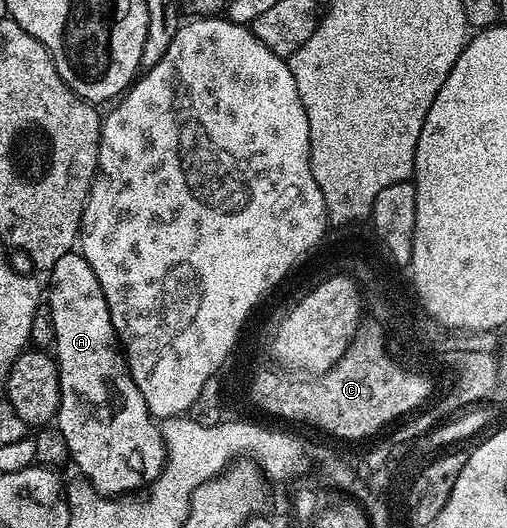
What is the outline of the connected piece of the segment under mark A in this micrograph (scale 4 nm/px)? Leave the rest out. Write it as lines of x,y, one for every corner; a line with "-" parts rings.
80,251
63,254
53,268
48,269
49,301
47,307
55,326
55,359
59,370
61,405
57,411
55,428
65,439
64,451
77,463
80,475
94,484
106,496
133,494
161,478
167,463
167,440
157,429
158,421
149,414
139,386
129,375
124,351
119,347
117,331
107,310
107,298
103,298
103,286
95,278
95,270
85,261

